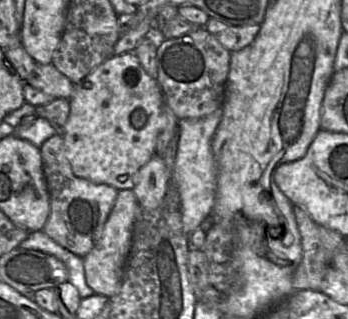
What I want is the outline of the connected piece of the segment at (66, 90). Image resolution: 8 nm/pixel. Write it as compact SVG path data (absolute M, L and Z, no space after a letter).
M52 63L47 65L36 64L25 83L54 99L69 100L74 89L74 84L59 72Z

